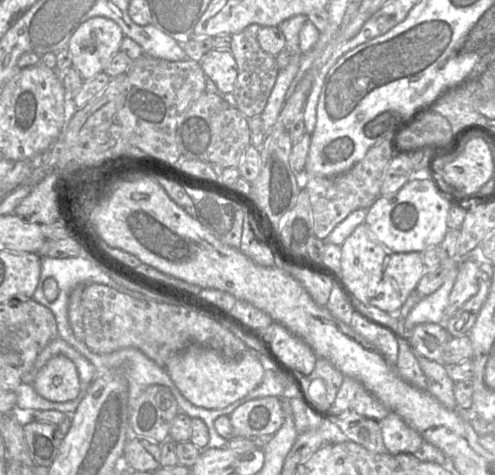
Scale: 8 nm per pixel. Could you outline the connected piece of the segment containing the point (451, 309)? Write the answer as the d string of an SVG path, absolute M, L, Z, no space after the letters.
M472 258L466 259L460 266L456 281L450 292L443 320L438 323L446 328L446 321L479 290L479 264Z

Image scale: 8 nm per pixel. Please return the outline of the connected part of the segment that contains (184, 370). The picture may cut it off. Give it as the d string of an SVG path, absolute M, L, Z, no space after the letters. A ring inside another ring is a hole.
M189 346L173 355L165 370L186 399L204 409L222 409L242 399L260 385L264 376L264 367L255 356L244 355L238 360L229 360L202 346Z

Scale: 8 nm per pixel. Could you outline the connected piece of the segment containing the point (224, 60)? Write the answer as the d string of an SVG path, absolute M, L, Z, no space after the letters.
M211 50L200 60L206 75L223 93L232 93L238 71L236 60L230 50Z

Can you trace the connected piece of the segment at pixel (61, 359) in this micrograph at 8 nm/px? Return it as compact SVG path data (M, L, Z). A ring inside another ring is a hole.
M64 355L52 357L37 372L32 385L40 396L52 402L74 400L80 392L77 367Z

